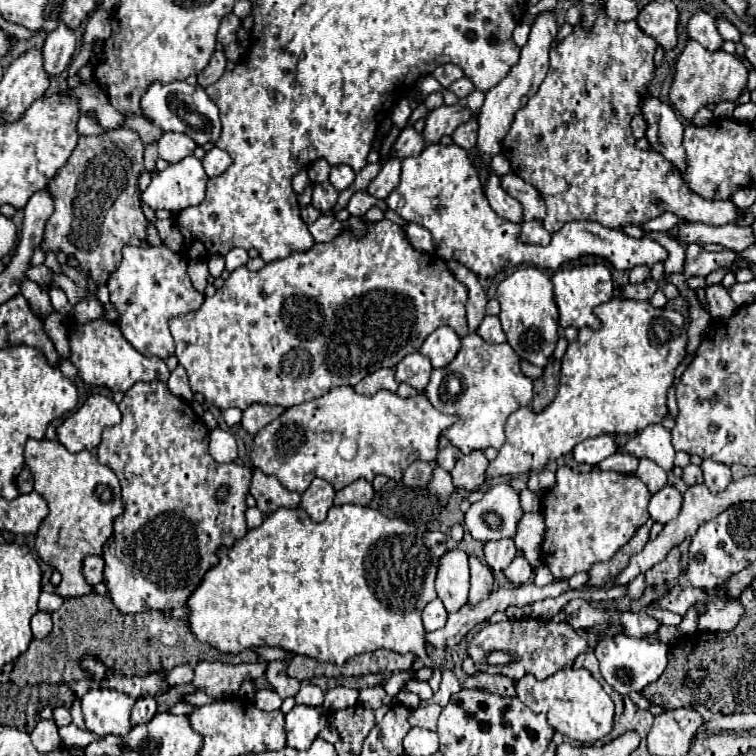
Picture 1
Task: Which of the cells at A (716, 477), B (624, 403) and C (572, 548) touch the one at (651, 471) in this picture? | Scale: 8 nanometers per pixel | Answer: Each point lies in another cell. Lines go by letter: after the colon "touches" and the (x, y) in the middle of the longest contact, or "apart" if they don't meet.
A: apart
B: apart
C: touches (643, 483)

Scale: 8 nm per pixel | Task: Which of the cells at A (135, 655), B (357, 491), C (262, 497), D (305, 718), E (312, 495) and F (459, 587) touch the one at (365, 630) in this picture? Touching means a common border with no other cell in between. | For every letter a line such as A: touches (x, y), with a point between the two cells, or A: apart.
A: touches (213, 645)
B: touches (351, 503)
C: touches (282, 507)
D: apart
E: touches (310, 516)
F: touches (434, 583)

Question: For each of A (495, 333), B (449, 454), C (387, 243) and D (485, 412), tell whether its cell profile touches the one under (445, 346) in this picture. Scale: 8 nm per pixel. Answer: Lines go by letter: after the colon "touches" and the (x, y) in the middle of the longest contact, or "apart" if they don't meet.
A: apart
B: apart
C: touches (437, 328)
D: touches (454, 356)

